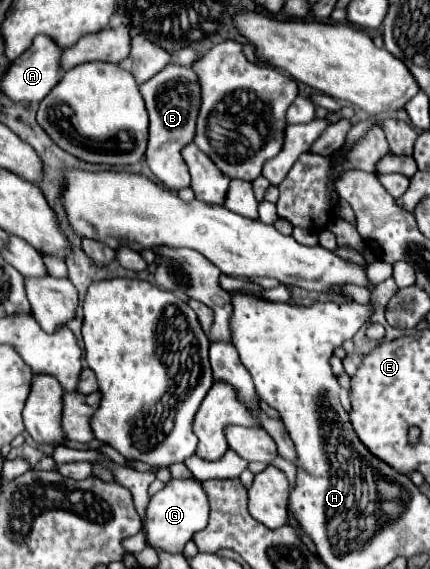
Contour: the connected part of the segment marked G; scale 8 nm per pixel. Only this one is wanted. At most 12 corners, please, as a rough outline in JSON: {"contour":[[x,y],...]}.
{"contour":[[196,479],[150,497],[142,531],[152,549],[182,553],[208,525]]}

